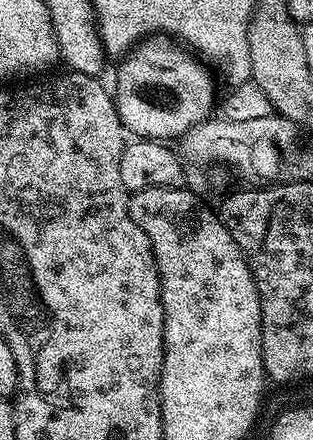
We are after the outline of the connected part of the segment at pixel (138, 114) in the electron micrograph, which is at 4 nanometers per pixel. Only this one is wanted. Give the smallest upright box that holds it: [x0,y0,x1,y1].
[115,35,214,142]

